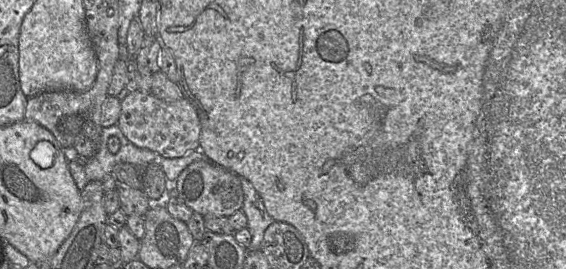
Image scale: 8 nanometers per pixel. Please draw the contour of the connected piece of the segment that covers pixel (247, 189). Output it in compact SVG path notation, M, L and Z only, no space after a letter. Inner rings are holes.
M239 177L244 193L244 202L241 211L247 217L247 228L252 235L248 252L260 250L265 230L275 220L267 212L264 203L250 181Z

